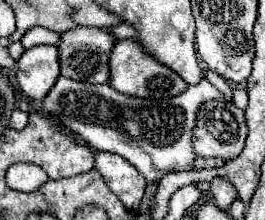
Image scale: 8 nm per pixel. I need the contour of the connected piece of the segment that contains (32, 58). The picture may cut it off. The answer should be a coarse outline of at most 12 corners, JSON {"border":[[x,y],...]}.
{"border":[[55,45],[27,49],[17,83],[31,101],[47,97],[59,77]]}

